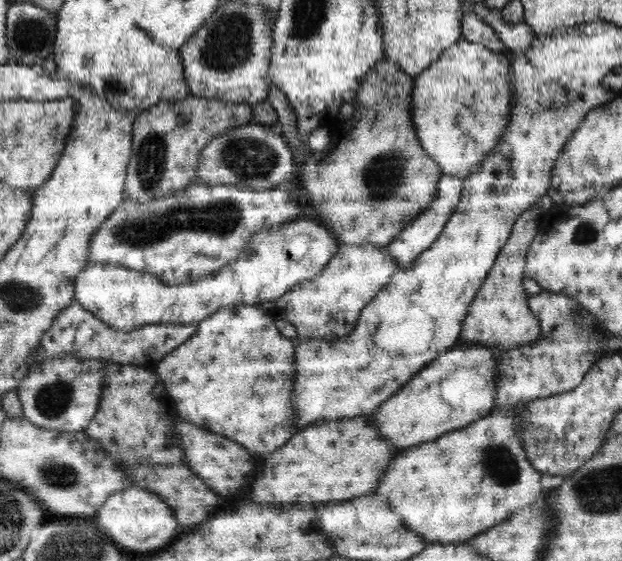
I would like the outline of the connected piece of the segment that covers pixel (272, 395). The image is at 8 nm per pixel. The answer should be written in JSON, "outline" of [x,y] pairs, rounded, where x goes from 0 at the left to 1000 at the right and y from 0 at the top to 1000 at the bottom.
{"outline":[[[389,542],[375,544],[370,547],[359,547],[347,558],[342,558],[338,565],[326,569],[317,579],[315,594],[309,599],[309,604],[302,604],[302,610],[289,613],[289,619],[281,626],[277,626],[265,640],[252,652],[252,665],[257,676],[264,681],[268,699],[273,702],[275,715],[283,731],[283,740],[293,749],[312,756],[318,761],[328,763],[341,772],[350,772],[373,786],[383,788],[389,797],[394,797],[399,804],[405,804],[405,809],[412,815],[421,815],[457,797],[457,790],[463,790],[463,783],[469,779],[479,768],[479,761],[473,761],[469,754],[469,743],[476,734],[476,720],[473,720],[471,697],[476,683],[476,608],[466,602],[457,602],[457,597],[450,594],[450,588],[441,578],[441,558],[432,556],[412,545],[394,545]]]}

